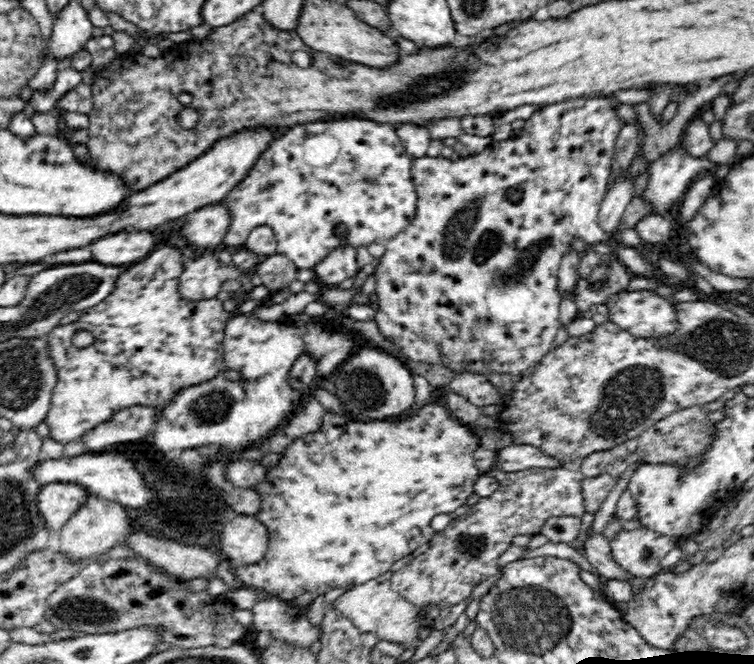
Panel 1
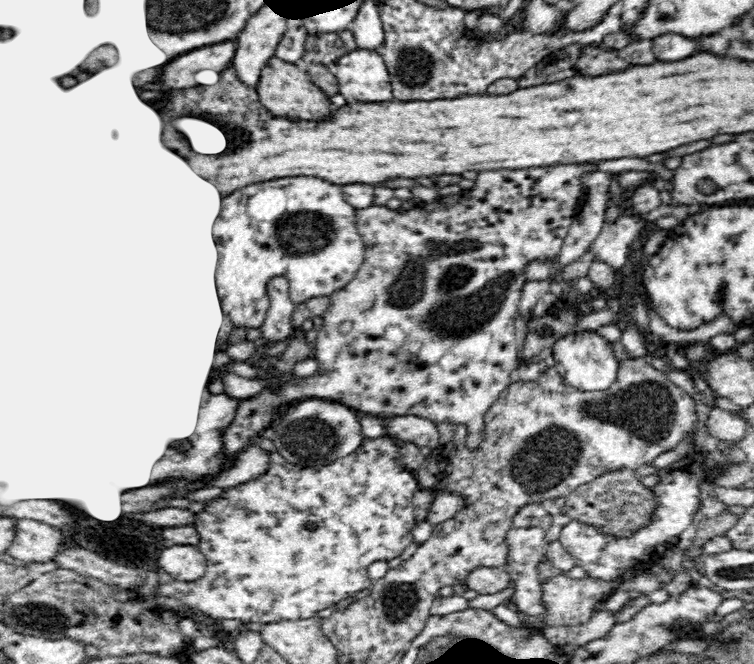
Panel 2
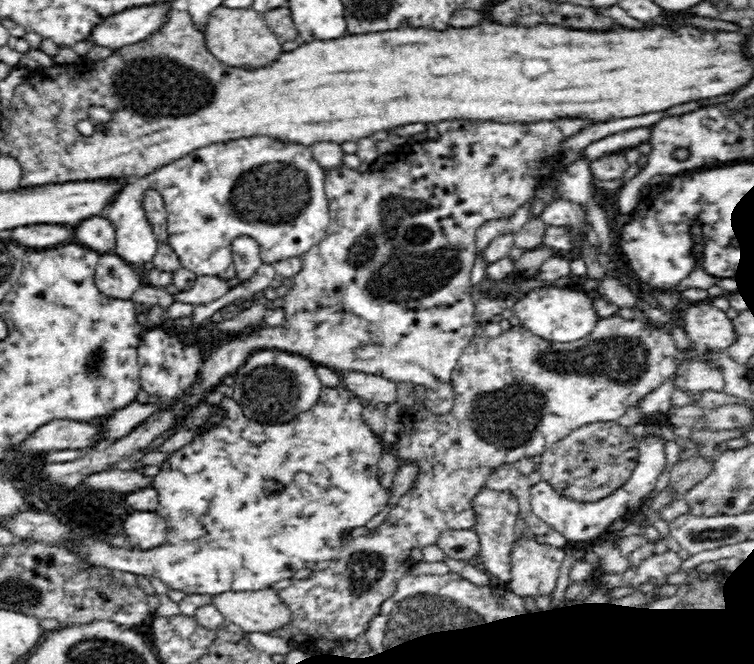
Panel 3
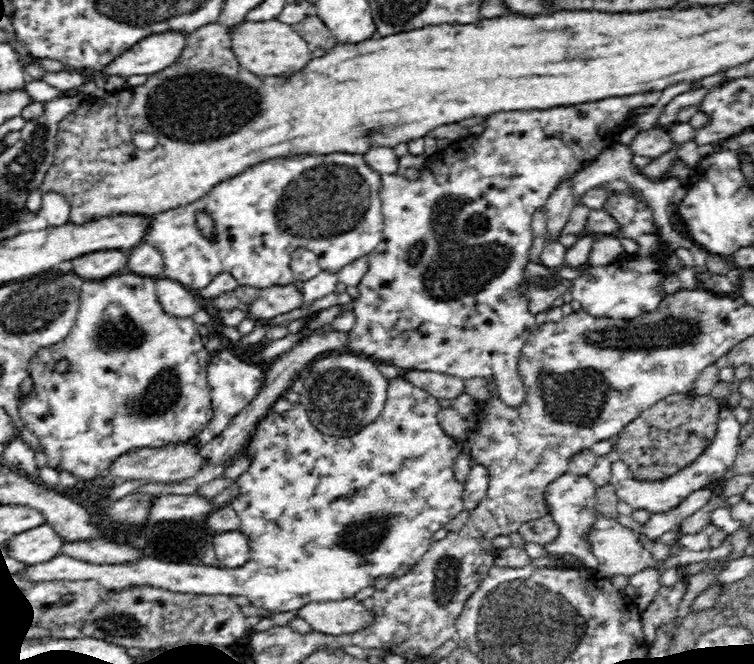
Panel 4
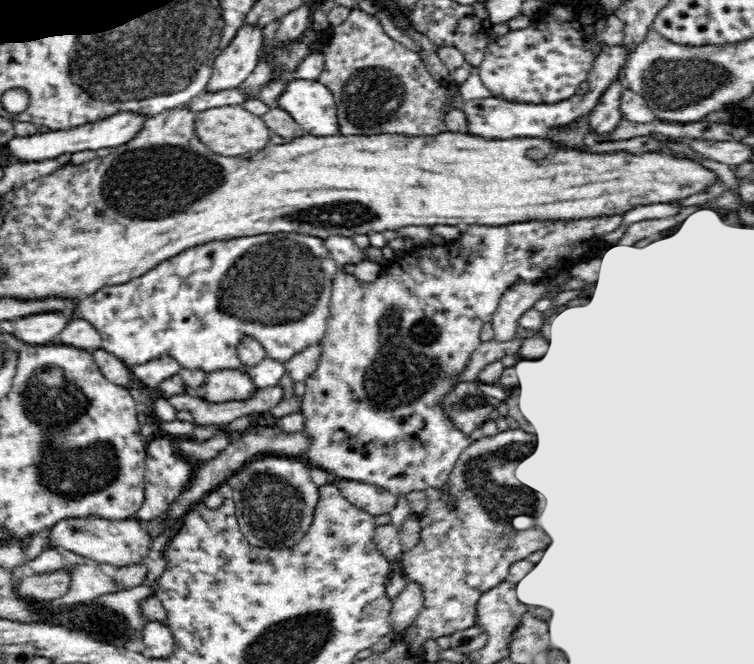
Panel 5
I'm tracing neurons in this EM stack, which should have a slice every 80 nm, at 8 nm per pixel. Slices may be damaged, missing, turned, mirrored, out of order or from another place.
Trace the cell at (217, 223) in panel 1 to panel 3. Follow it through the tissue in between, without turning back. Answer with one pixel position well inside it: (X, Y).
(98, 235)

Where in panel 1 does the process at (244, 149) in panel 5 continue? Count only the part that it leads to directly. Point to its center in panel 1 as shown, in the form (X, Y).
(330, 28)

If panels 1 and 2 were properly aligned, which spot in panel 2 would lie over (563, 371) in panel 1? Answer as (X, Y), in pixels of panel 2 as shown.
(503, 416)

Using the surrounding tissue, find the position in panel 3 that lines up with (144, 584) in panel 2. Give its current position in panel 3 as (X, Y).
(106, 554)

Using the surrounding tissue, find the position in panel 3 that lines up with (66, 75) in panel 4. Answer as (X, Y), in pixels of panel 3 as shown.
(29, 43)

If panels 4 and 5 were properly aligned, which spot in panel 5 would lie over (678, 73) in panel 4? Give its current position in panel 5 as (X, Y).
(635, 202)

